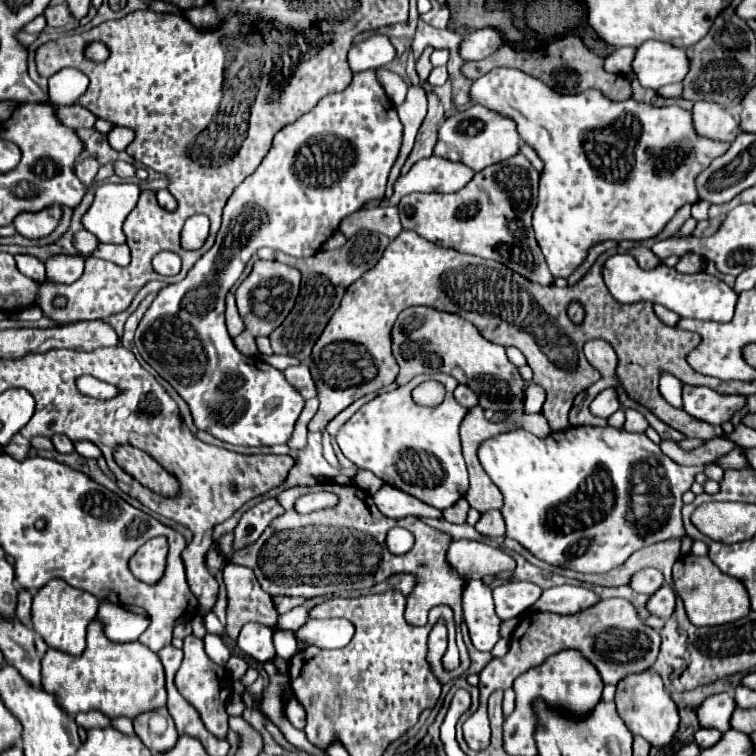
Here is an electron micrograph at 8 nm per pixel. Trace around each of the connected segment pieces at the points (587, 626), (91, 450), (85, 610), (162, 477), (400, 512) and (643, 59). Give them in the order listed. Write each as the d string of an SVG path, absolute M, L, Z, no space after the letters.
M605 599L605 601L601 601L601 603L597 603L597 605L593 605L593 607L589 607L589 609L585 609L585 611L581 611L581 613L577 613L577 615L557 615L557 613L539 613L539 611L531 611L529 615L525 615L525 619L521 619L519 621L519 625L517 625L517 629L511 633L511 641L509 641L509 653L505 655L505 657L501 657L501 659L493 659L481 673L479 673L479 691L481 691L481 699L479 699L479 709L463 723L463 735L465 735L465 741L467 741L467 745L471 747L471 749L475 749L475 751L479 751L479 749L485 749L487 745L489 745L489 737L491 737L491 729L489 729L489 719L487 719L487 699L489 699L489 695L493 693L493 691L497 691L497 689L501 689L501 691L505 691L505 689L509 689L511 685L513 685L513 681L521 675L521 673L525 673L525 671L529 671L529 669L533 669L533 667L537 667L537 665L541 665L547 657L551 657L551 655L555 655L555 653L559 653L559 651L565 651L565 649L575 649L575 651L579 651L589 663L593 663L595 667L597 667L597 671L599 671L599 675L601 675L601 679L603 679L603 683L611 683L611 685L617 685L621 679L625 679L627 675L633 675L633 673L643 673L643 671L647 671L649 667L653 667L653 663L655 663L655 659L657 659L657 655L659 655L659 645L661 645L661 635L659 635L659 631L655 631L655 629L651 629L649 625L645 625L645 621L643 619L639 619L639 615L637 615L637 609L633 607L633 603L629 603L627 599Z
M87 439L75 441L75 451L81 453L83 457L87 457L87 459L99 459L101 457L101 449L95 443L87 441Z
M51 579L33 597L33 607L31 607L33 629L45 639L49 647L65 651L69 655L81 655L81 651L85 649L85 631L87 625L95 619L97 607L99 599L95 595L75 589L61 579Z
M123 445L115 449L115 461L141 485L153 489L155 493L171 497L177 493L177 479L169 475L161 465L157 465L145 451L135 449L131 445Z
M383 485L375 495L373 501L379 505L381 513L389 517L407 517L407 515L417 515L417 517L435 517L441 519L441 511L435 509L433 505L423 503L421 499L393 487L393 485Z
M645 41L635 55L633 71L643 87L659 89L667 83L679 83L689 73L689 57L665 41Z

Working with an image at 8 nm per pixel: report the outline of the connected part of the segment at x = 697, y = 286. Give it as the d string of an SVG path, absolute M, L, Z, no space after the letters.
M629 253L609 257L603 269L603 277L611 295L621 303L651 301L675 311L679 317L691 317L701 321L731 321L738 299L738 294L731 287L705 271L683 274L667 265L659 265L651 271L641 271L637 261Z

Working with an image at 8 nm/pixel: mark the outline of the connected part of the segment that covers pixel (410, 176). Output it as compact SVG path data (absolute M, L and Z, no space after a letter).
M425 157L419 159L409 173L401 175L394 185L391 198L384 198L380 207L397 206L403 195L415 191L439 191L439 193L455 193L463 189L475 171L459 161L449 161L445 157Z

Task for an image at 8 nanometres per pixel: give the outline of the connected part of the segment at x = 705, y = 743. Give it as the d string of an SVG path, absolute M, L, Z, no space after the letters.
M699 729L697 733L695 733L695 743L697 745L701 745L701 749L707 749L707 747L711 747L711 745L715 745L719 739L721 739L721 731L717 731L717 729Z

